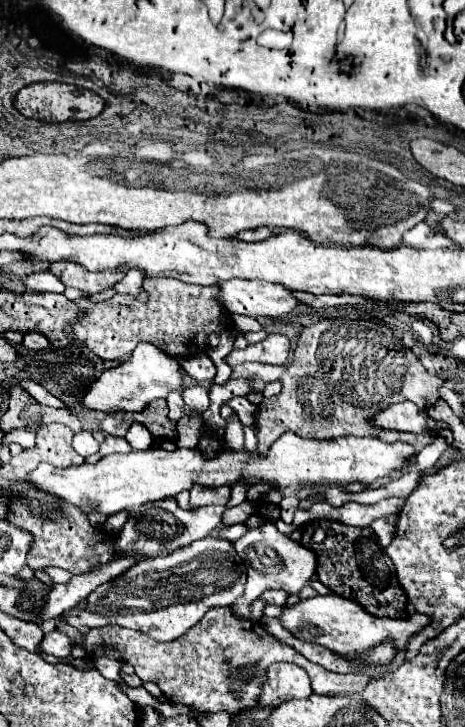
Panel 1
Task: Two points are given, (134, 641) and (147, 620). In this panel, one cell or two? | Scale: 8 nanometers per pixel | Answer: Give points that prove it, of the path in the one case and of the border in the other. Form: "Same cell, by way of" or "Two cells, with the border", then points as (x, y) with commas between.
Two cells, with the border (98, 627), (118, 625), (119, 627), (140, 631), (151, 637), (151, 639), (160, 642), (178, 639), (185, 633)

